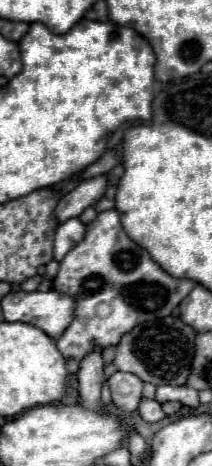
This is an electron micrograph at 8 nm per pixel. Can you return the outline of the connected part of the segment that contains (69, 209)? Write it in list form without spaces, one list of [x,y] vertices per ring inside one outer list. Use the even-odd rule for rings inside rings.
[[[102,174],[102,176],[94,176],[90,180],[84,180],[80,182],[72,192],[68,192],[60,204],[56,206],[56,218],[58,222],[64,222],[64,220],[70,220],[70,218],[78,218],[84,208],[88,208],[90,204],[98,202],[104,192],[106,192],[106,182],[108,182],[108,176]]]

